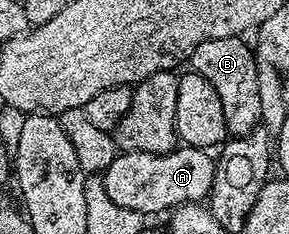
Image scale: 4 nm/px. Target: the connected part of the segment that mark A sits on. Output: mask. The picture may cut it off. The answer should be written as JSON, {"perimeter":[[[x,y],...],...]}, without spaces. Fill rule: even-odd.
{"perimeter":[[[177,145],[170,153],[161,155],[119,152],[103,171],[102,178],[106,193],[114,205],[122,205],[122,209],[134,209],[145,217],[152,217],[159,211],[168,213],[185,203],[207,200],[212,193],[215,172],[215,158],[205,148]]]}

